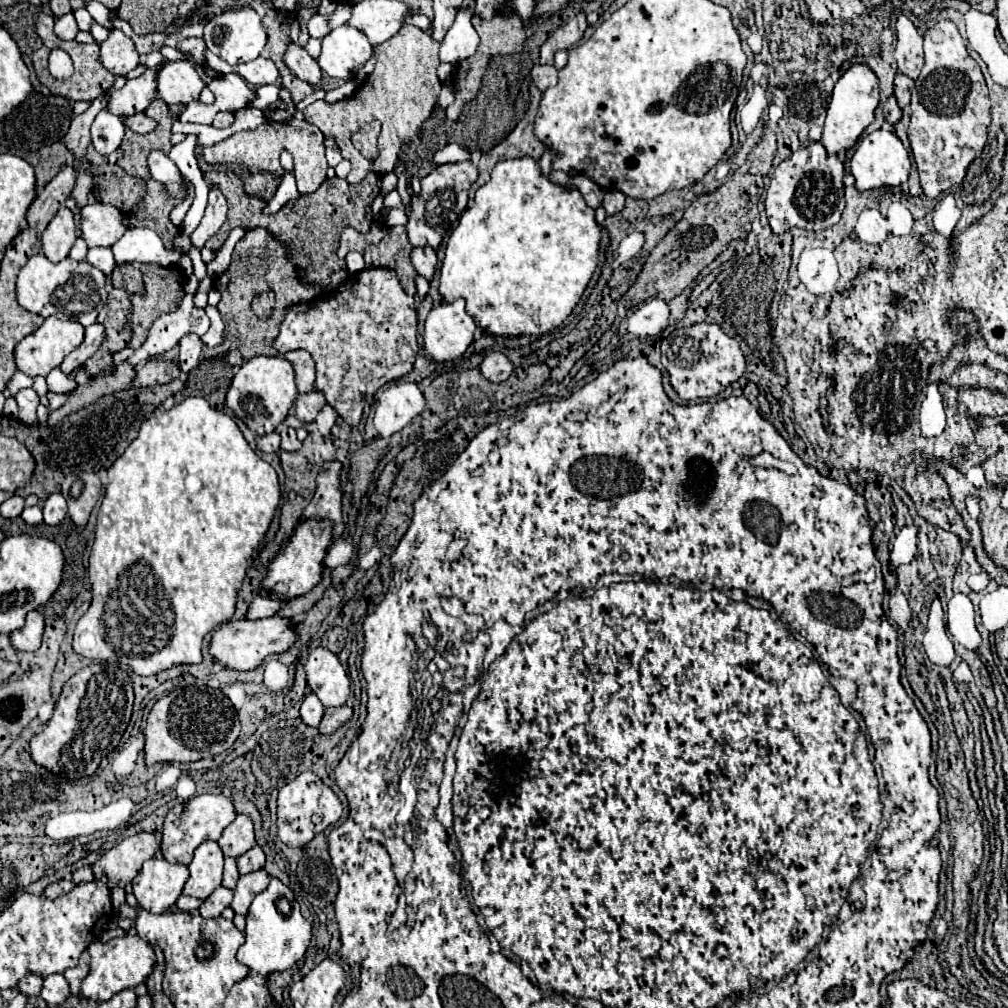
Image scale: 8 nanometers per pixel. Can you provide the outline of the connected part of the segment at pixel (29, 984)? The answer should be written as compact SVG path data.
M26 975L24 979L18 981L18 991L24 993L26 997L40 995L40 989L42 989L42 977L40 975Z

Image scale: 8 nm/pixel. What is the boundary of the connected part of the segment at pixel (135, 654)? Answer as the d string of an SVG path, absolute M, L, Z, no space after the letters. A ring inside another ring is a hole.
M188 397L182 403L174 405L170 411L164 411L158 407L148 421L142 423L138 437L128 445L124 455L116 459L116 463L108 469L110 483L106 487L100 511L98 511L98 523L96 523L96 537L90 551L90 565L88 565L88 577L92 585L92 603L88 611L80 617L74 629L74 651L86 659L92 661L114 661L120 663L124 669L130 669L136 675L150 677L158 675L160 671L166 671L176 665L192 665L202 663L202 641L204 637L214 631L224 621L232 619L236 611L236 597L242 589L242 581L246 577L246 567L252 551L260 545L264 539L270 521L276 513L276 507L280 503L280 483L274 467L266 461L262 461L248 441L244 439L242 431L234 423L232 417L220 413L208 405L202 397ZM122 641L132 641L132 647L122 647Z

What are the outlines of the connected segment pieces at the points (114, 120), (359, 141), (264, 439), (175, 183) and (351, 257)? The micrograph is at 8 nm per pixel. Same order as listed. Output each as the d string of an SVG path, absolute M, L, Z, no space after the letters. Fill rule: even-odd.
M102 109L96 115L94 125L92 125L92 145L94 145L94 149L100 155L108 157L112 151L116 151L120 147L122 137L124 137L122 119Z
M372 121L352 136L352 142L356 149L370 161L374 161L379 154L378 137L381 132L381 123Z
M274 431L274 433L268 433L268 435L262 435L262 437L256 437L256 445L262 453L274 453L274 451L280 451L280 435Z
M155 150L149 154L147 162L152 179L162 183L168 197L174 197L174 199L188 197L188 185L170 157L166 157L162 151Z
M356 251L349 252L346 255L345 260L347 264L347 270L351 274L358 273L358 271L362 271L362 269L365 269L363 255Z

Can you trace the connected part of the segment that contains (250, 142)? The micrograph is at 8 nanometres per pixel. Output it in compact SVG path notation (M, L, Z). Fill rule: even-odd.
M290 117L284 123L266 121L264 125L260 125L256 129L234 133L228 139L224 139L212 147L204 147L204 159L208 163L240 163L250 173L266 171L276 177L282 177L282 165L280 165L282 149L288 151L294 159L294 177L296 177L298 191L314 193L326 179L326 169L329 167L326 163L326 155L324 155L324 135L316 125L300 121L296 117Z

